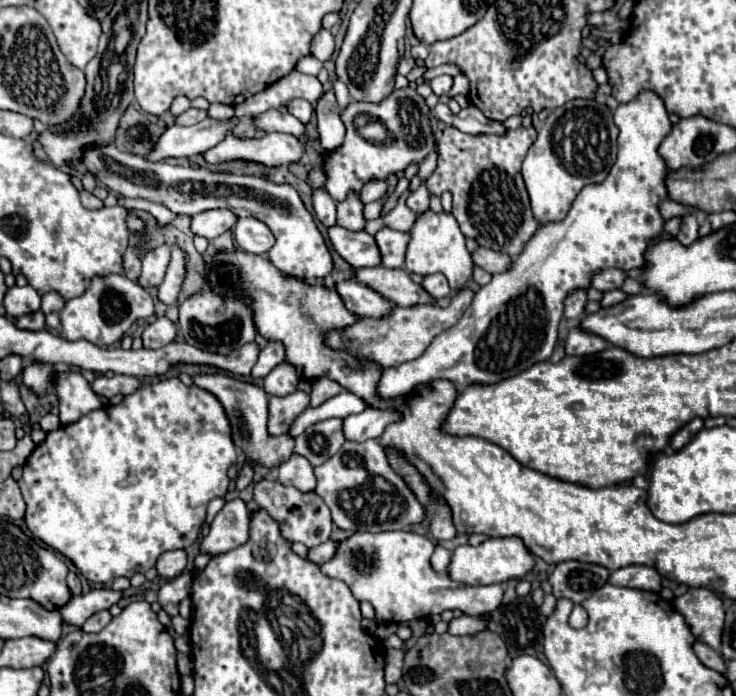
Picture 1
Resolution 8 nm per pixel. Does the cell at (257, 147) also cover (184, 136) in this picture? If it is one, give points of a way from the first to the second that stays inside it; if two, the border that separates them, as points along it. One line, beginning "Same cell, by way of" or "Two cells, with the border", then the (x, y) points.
Two cells, with the border (201, 154), (205, 151), (208, 151), (211, 147), (217, 145), (217, 143), (220, 143), (225, 138), (227, 131), (233, 130)

